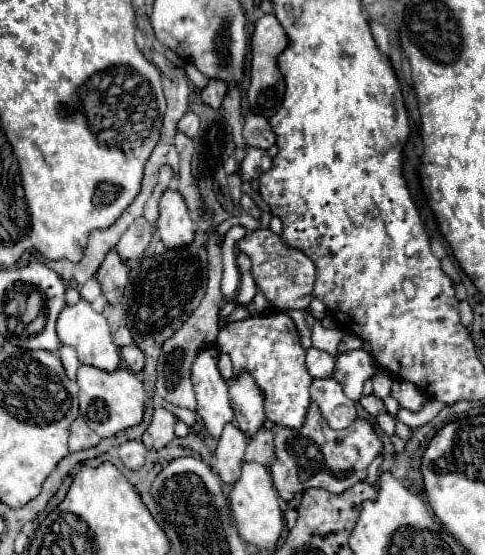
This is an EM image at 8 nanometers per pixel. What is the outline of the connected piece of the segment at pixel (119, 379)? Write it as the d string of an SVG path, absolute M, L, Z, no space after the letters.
M81 365L77 369L77 385L79 385L81 415L99 437L111 437L127 427L141 423L145 389L143 389L139 375L133 373L131 369L119 367L109 373L93 365Z

